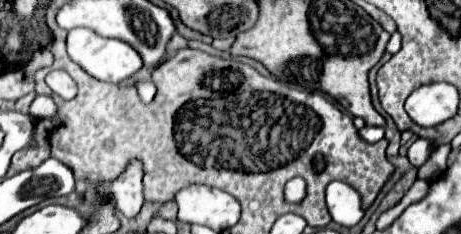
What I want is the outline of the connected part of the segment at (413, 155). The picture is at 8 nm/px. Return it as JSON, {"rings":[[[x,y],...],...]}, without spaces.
{"rings":[[[418,138],[410,148],[408,148],[408,160],[412,166],[420,168],[432,154],[432,144],[426,138]]]}

